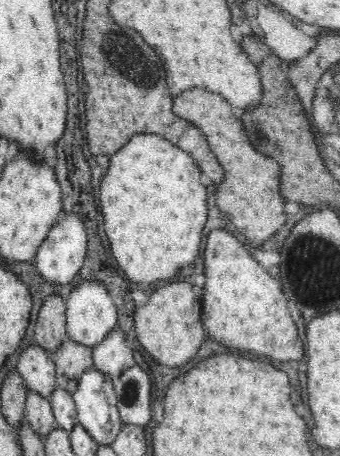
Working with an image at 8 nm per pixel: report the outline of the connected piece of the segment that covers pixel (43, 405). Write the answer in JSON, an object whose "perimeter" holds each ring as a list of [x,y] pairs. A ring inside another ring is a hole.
{"perimeter":[[[29,390],[26,394],[24,420],[31,425],[33,432],[43,439],[56,425],[50,402],[45,397],[41,397],[41,394],[37,395],[37,392]]]}

